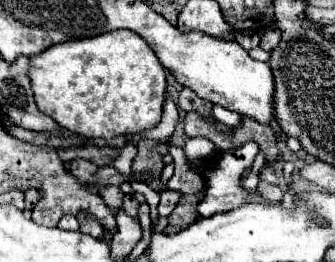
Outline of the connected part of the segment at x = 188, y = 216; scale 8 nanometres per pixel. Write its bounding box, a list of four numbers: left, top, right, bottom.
[167,182,207,232]

